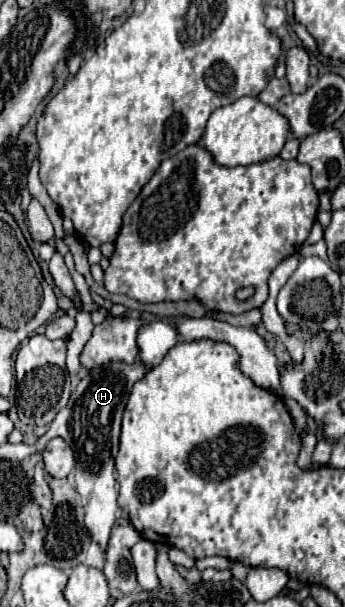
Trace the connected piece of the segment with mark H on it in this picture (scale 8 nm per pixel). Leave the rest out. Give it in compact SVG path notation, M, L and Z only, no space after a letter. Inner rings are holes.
M113 361L113 363L105 363L103 367L91 369L87 377L83 377L79 385L73 389L67 407L57 413L57 417L49 425L49 431L41 437L45 441L51 437L63 437L73 447L75 461L77 461L75 481L77 481L77 493L85 507L85 525L93 541L97 541L101 549L107 547L109 533L117 519L117 509L119 509L113 451L115 451L115 445L119 443L121 417L135 381L141 379L145 373L147 373L147 367L141 361L137 363Z

